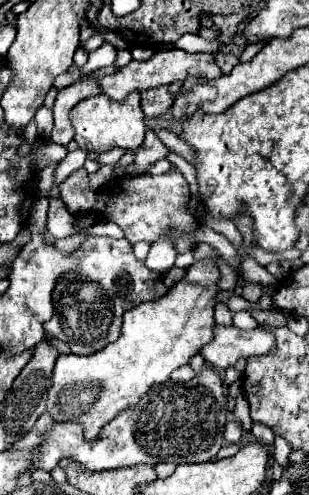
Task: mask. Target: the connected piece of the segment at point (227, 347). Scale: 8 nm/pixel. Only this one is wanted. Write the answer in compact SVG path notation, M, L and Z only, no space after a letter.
M216 325L214 339L202 347L200 355L214 369L228 369L238 359L266 355L276 349L276 339L268 325L260 325L252 331L240 331L236 327Z

